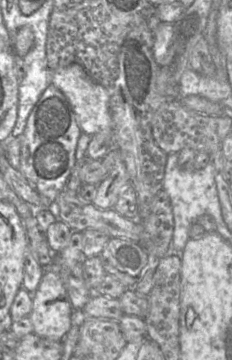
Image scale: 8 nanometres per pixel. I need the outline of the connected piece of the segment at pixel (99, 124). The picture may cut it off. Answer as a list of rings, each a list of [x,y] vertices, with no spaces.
[[[71,64],[67,67],[50,71],[50,83],[58,88],[68,100],[81,132],[93,136],[104,129],[113,129],[109,108],[109,94],[103,86],[89,77],[82,66]]]

